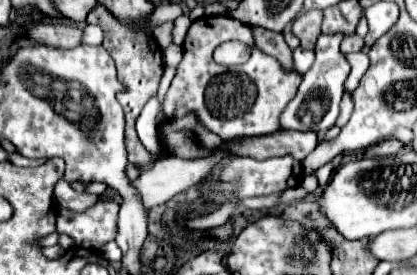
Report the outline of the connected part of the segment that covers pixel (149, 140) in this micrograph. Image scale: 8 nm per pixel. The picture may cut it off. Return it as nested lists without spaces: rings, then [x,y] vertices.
[[[151,97],[137,119],[137,135],[139,135],[141,143],[145,145],[145,149],[155,157],[155,161],[161,157],[161,153],[165,153],[161,149],[159,135],[157,135],[157,123],[155,123],[157,111],[159,111],[159,101],[157,101],[157,97]]]

